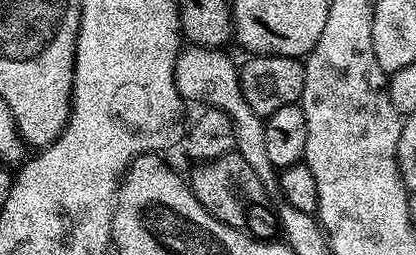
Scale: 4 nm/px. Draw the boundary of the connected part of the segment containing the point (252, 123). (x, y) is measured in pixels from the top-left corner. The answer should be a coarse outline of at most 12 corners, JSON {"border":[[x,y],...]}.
{"border":[[185,47],[173,81],[186,102],[222,109],[236,152],[270,195],[265,123],[243,99],[238,62],[221,49]]}

